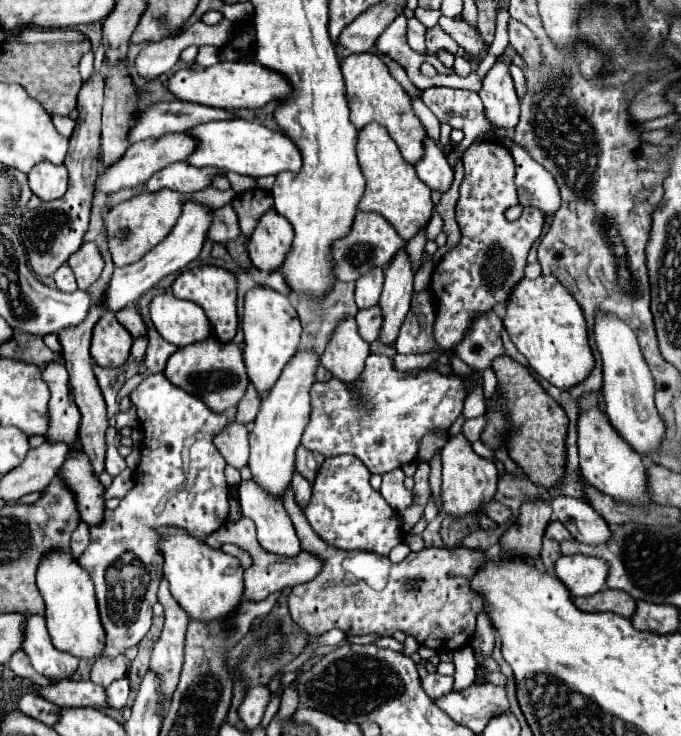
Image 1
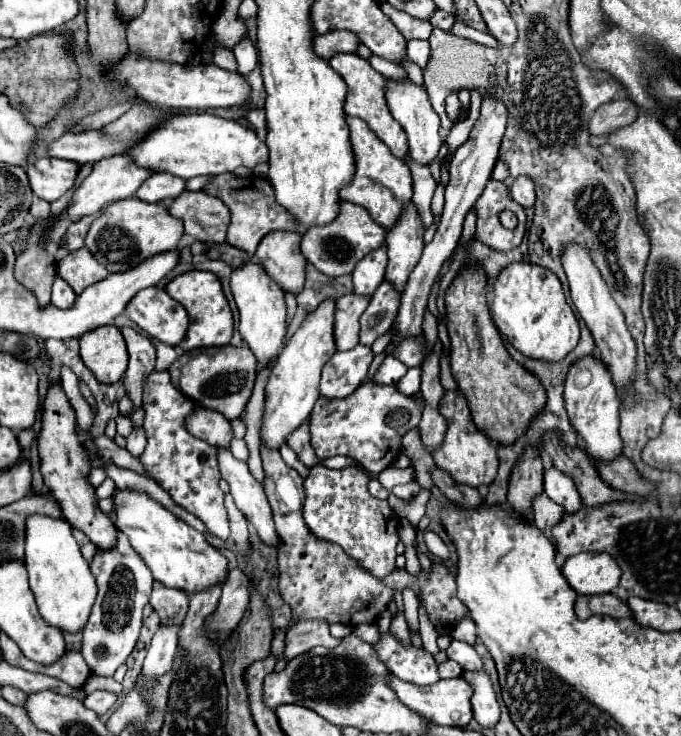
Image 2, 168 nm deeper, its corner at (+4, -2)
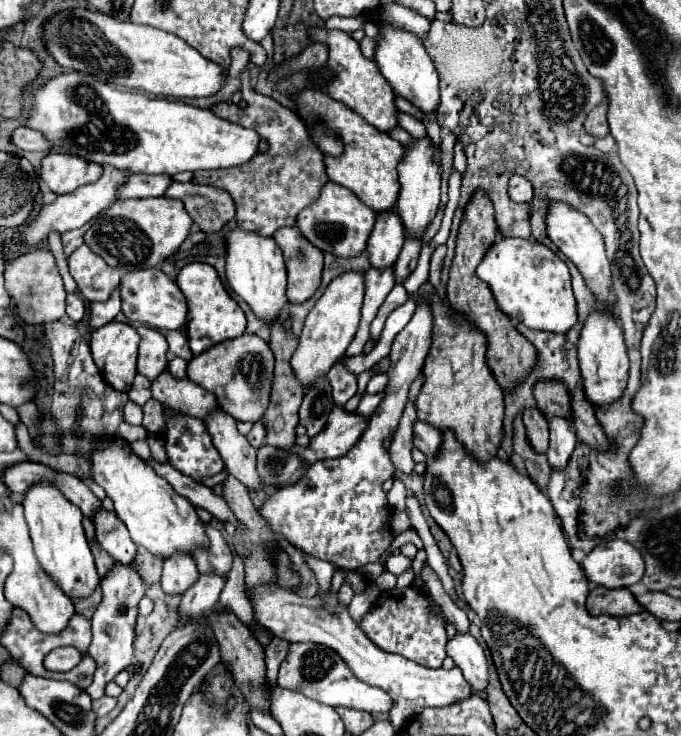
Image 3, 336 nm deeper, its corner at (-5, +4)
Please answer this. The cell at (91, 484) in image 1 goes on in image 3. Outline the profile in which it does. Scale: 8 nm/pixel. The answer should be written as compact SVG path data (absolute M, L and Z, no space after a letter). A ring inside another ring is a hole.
M100 509L92 515L96 527L96 539L104 551L108 551L118 563L132 563L136 557L136 545L130 539L126 525L114 515L114 511Z

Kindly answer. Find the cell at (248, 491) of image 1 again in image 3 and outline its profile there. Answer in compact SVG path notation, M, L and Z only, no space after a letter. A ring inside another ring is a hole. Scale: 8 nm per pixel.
M214 411L204 423L228 473L250 491L262 491L264 483L256 469L256 449L236 429L236 419L224 411Z

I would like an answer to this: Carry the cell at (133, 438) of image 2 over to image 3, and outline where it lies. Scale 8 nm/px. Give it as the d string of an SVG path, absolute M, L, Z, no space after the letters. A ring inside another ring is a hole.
M136 375L134 383L132 383L130 391L128 391L128 399L142 407L150 397L152 397L152 395L150 395L150 381L148 381L148 379L142 379L140 375Z

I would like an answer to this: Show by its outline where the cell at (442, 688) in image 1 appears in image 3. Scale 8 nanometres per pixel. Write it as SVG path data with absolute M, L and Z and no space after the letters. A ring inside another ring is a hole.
M416 587L406 589L390 589L382 593L378 605L374 605L364 621L360 623L360 629L368 635L372 643L376 643L380 649L388 653L398 653L410 661L416 661L418 665L438 669L442 667L442 661L446 657L446 629L442 625L440 617L434 617L428 613L428 601L424 593Z

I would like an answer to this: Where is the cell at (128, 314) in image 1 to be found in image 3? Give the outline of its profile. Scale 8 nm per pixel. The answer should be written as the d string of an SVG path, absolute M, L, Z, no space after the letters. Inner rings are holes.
M138 327L140 349L138 349L138 373L154 381L168 365L166 353L168 343L160 331L150 327Z

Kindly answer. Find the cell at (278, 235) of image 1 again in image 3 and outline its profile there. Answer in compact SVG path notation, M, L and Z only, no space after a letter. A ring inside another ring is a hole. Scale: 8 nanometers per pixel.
M280 227L274 241L284 253L288 269L288 299L290 303L304 303L320 285L324 255L318 251L298 227Z

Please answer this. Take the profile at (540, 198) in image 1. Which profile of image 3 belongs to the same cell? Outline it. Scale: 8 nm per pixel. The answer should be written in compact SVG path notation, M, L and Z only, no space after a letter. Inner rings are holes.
M512 175L510 177L508 193L510 193L512 201L516 201L516 203L530 203L532 197L534 197L532 183L528 179L524 179L522 175Z

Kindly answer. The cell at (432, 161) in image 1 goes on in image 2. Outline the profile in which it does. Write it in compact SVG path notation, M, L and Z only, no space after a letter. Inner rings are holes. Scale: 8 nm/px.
M409 77L407 79L385 79L385 95L387 95L385 99L387 99L387 107L389 107L391 115L401 123L401 127L407 133L411 157L421 165L433 163L437 159L437 153L441 147L439 115L431 107L431 101L429 101L425 87L413 83Z

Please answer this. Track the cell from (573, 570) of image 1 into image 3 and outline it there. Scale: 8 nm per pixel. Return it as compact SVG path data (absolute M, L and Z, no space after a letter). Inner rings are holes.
M608 541L594 547L582 561L590 585L608 589L630 587L642 579L642 555L626 541Z

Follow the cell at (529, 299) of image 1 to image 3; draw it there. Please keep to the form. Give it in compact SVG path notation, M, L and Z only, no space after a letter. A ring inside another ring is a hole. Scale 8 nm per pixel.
M500 239L496 247L490 247L476 273L490 285L498 309L530 329L566 333L578 323L568 267L546 245L532 245L526 239Z

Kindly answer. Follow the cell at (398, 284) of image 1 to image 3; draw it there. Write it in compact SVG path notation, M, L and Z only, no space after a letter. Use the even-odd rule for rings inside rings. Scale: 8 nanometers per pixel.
M414 139L412 147L406 149L406 155L398 167L400 173L400 197L396 203L396 213L402 219L406 237L422 241L426 227L432 223L440 207L440 175L438 165L434 163L434 151L430 139Z

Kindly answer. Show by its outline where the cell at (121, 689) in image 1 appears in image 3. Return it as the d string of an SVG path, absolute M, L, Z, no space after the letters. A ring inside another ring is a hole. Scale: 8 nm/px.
M104 695L104 697L96 699L96 701L92 701L92 709L94 709L94 713L96 713L98 717L110 713L114 707L116 707L116 697L108 697L108 695Z

